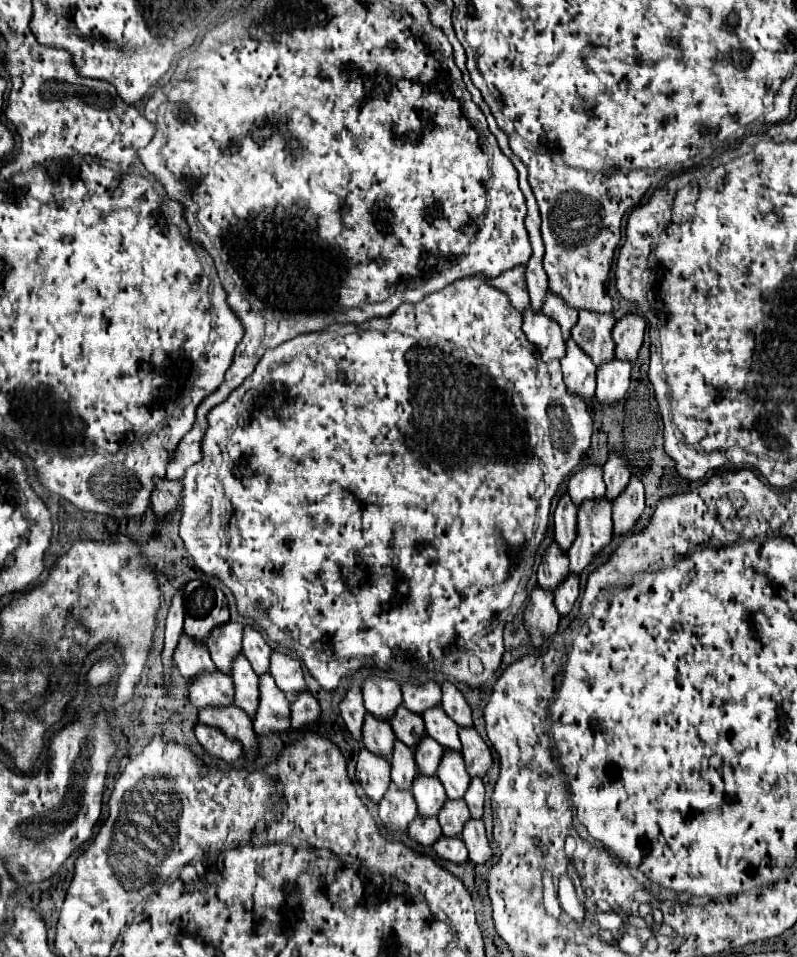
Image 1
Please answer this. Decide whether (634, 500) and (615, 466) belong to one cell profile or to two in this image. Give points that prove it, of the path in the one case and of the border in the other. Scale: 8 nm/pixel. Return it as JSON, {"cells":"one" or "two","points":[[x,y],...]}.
{"cells":"two","points":[[612,501],[616,499],[616,497],[619,497],[620,493],[622,493],[622,491],[626,489],[633,474]]}

